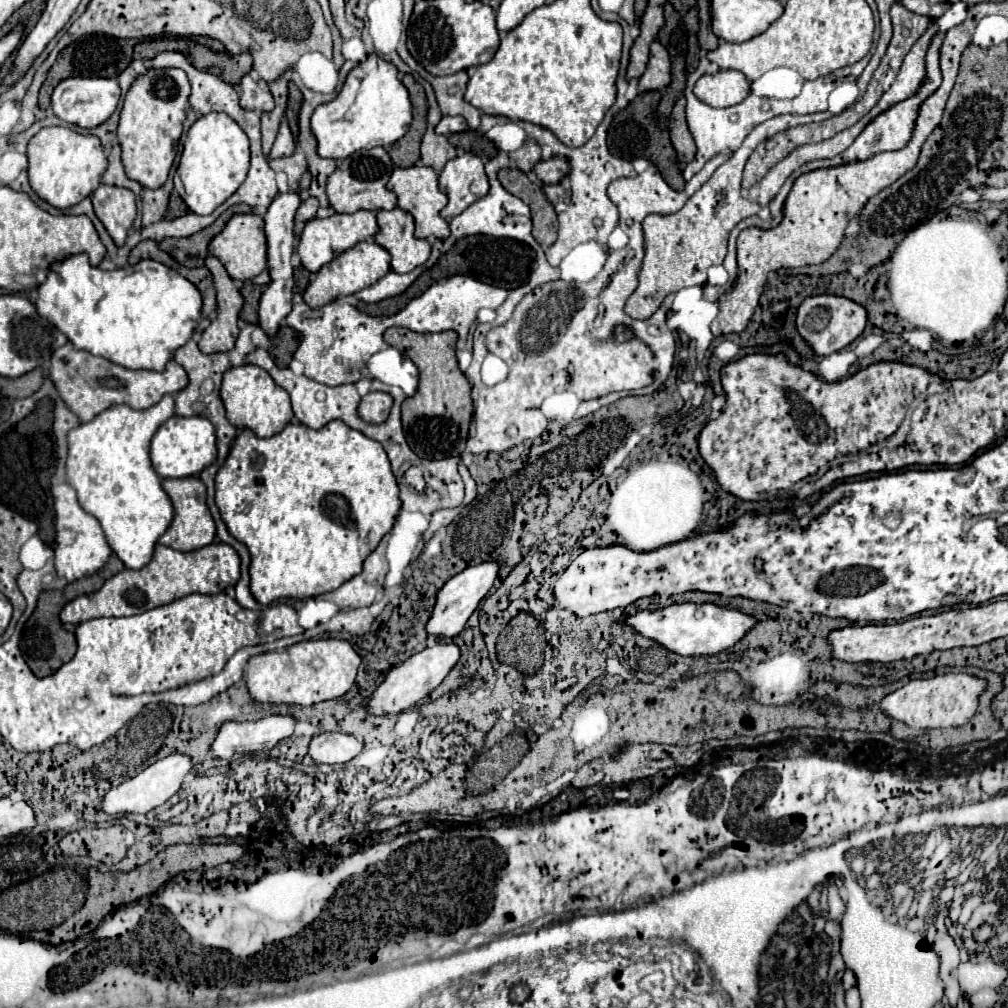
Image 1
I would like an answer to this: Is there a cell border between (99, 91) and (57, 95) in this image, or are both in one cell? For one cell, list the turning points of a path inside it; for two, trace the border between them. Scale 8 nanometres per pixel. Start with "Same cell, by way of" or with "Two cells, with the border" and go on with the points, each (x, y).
Same cell, by way of (63, 85)

